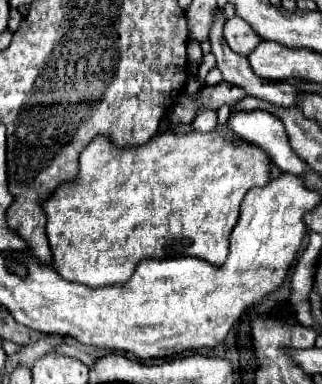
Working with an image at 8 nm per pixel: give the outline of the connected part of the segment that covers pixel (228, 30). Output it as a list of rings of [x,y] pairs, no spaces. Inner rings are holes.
[[[239,18],[225,22],[223,36],[229,48],[243,56],[249,56],[255,50],[255,46],[261,42],[261,36],[257,36],[257,32],[253,32],[253,28],[249,28],[249,24]]]

